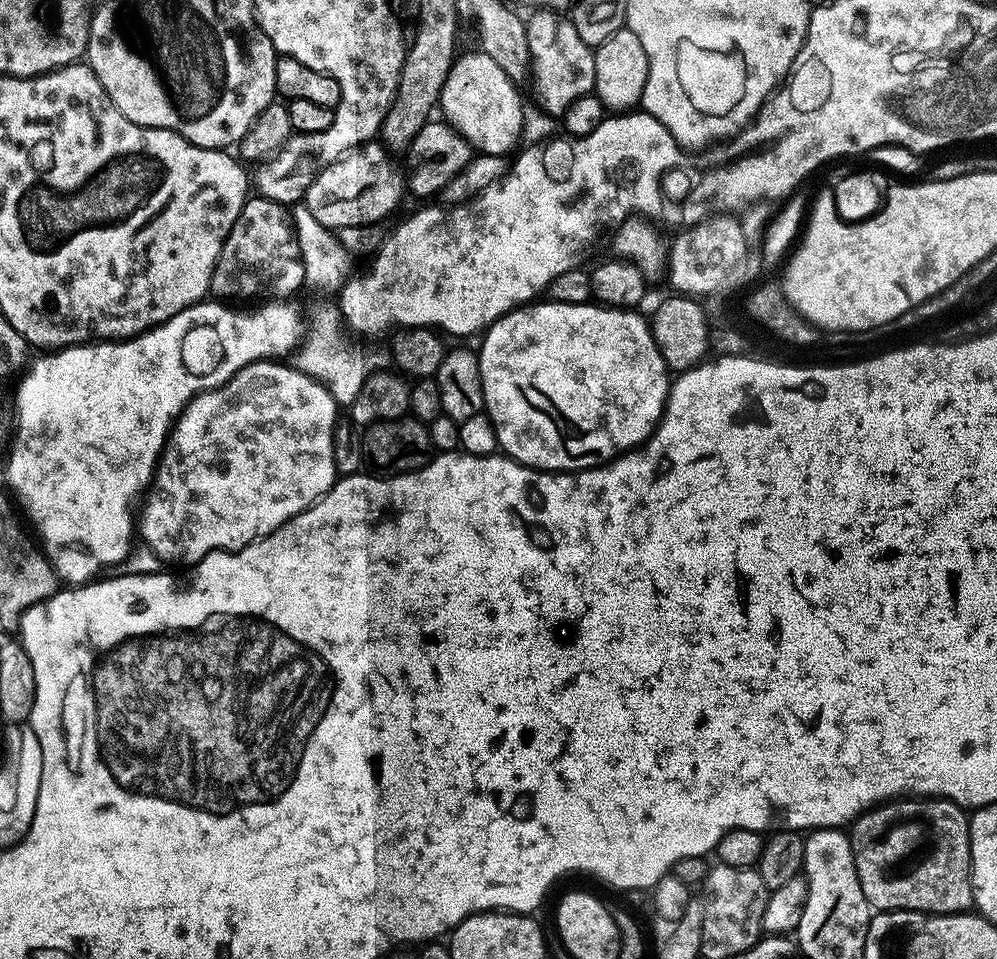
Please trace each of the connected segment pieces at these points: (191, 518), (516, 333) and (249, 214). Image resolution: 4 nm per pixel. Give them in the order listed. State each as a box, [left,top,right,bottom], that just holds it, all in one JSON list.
[[138,360,338,566],[478,302,670,472],[209,195,304,302]]

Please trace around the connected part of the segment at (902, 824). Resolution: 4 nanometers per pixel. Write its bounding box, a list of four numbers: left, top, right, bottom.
[850,798,973,914]

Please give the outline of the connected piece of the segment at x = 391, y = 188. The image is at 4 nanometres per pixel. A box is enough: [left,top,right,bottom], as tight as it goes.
[302,142,406,230]

